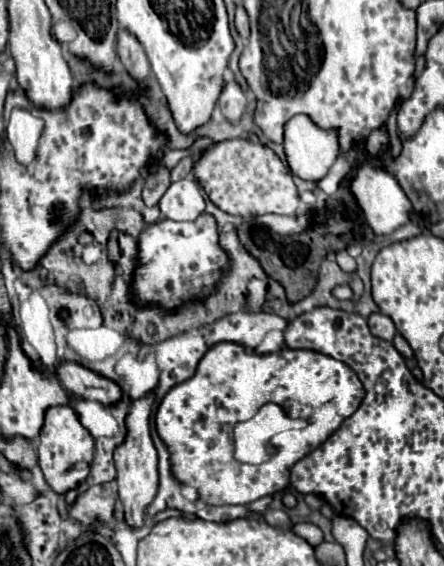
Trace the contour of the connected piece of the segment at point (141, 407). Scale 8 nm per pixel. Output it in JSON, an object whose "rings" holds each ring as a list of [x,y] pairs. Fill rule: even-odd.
{"rings":[[[154,390],[146,392],[142,398],[132,400],[130,410],[124,418],[126,424],[126,438],[122,444],[116,446],[114,450],[114,462],[116,462],[116,484],[118,484],[118,494],[124,504],[126,512],[126,522],[132,528],[140,528],[144,524],[144,510],[146,506],[154,500],[154,494],[158,490],[158,456],[156,448],[150,438],[150,428],[148,428],[148,418],[150,418],[150,408],[154,402]]]}

